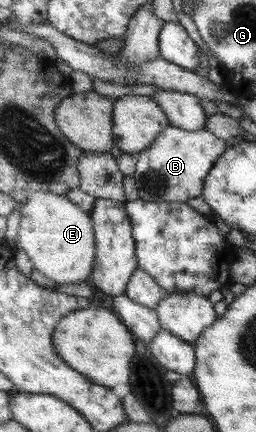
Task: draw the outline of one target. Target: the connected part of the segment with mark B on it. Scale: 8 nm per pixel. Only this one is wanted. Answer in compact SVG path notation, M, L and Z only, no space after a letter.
M170 127L164 131L155 143L137 156L135 183L138 195L144 201L184 202L202 196L206 176L209 175L218 159L227 150L228 145L214 133L207 131L185 131Z

